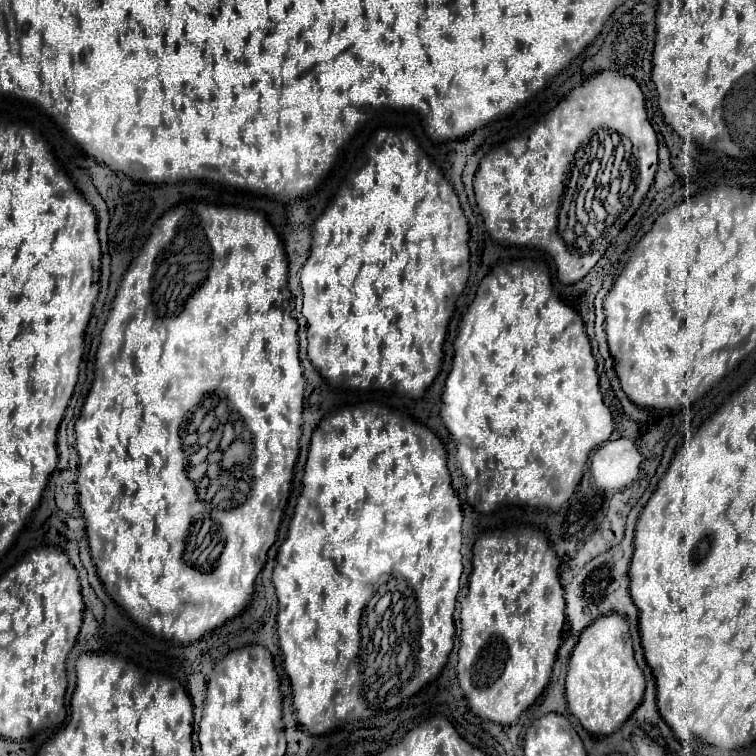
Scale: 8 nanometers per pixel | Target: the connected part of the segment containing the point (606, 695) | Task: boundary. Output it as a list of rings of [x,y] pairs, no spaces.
[[[620,614],[596,618],[574,646],[566,674],[566,706],[572,716],[594,736],[608,736],[618,730],[638,708],[644,694],[644,676],[634,660],[628,622]]]

